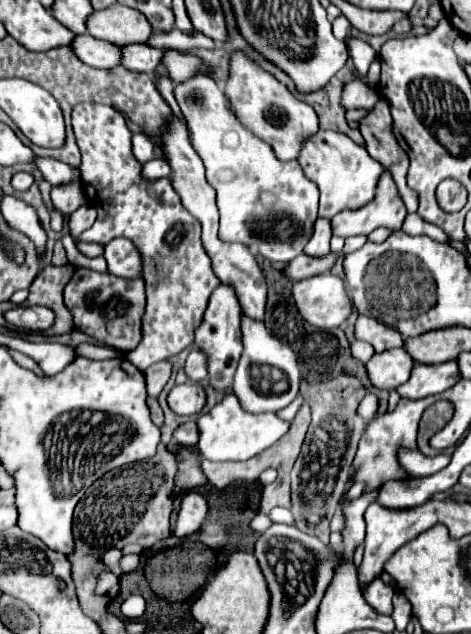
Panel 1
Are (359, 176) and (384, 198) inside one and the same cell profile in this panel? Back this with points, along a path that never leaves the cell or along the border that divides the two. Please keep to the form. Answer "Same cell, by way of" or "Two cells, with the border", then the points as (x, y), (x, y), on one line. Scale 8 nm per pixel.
Two cells, with the border (332, 219), (346, 208), (358, 209), (365, 206), (365, 203), (373, 199), (378, 182), (382, 178)

